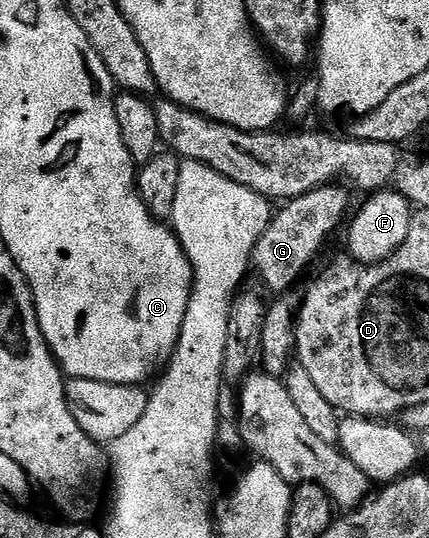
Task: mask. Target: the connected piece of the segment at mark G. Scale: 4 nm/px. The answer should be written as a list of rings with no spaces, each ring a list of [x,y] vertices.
[[[344,186],[320,187],[298,199],[290,199],[281,212],[269,220],[269,228],[259,237],[251,256],[251,267],[261,278],[260,286],[266,292],[285,293],[297,283],[297,278],[305,271],[305,266],[320,253],[329,239],[329,234],[346,222],[349,211],[349,195]]]

